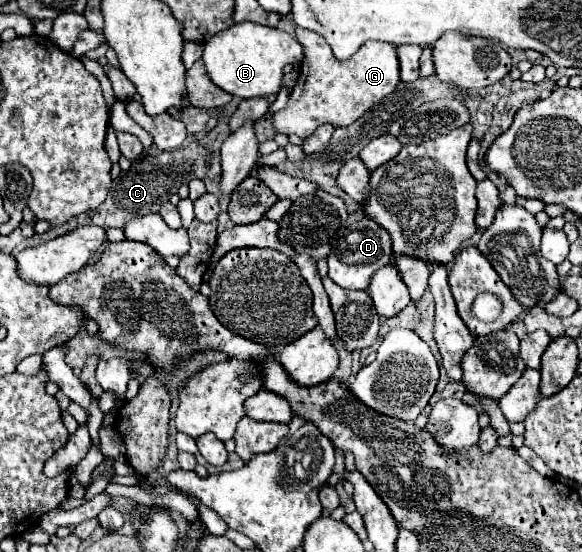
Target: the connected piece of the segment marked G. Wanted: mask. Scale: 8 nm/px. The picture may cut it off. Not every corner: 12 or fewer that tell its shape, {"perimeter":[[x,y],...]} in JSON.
{"perimeter":[[297,28],[299,80],[271,116],[281,134],[349,126],[399,84],[395,46],[337,60]]}

